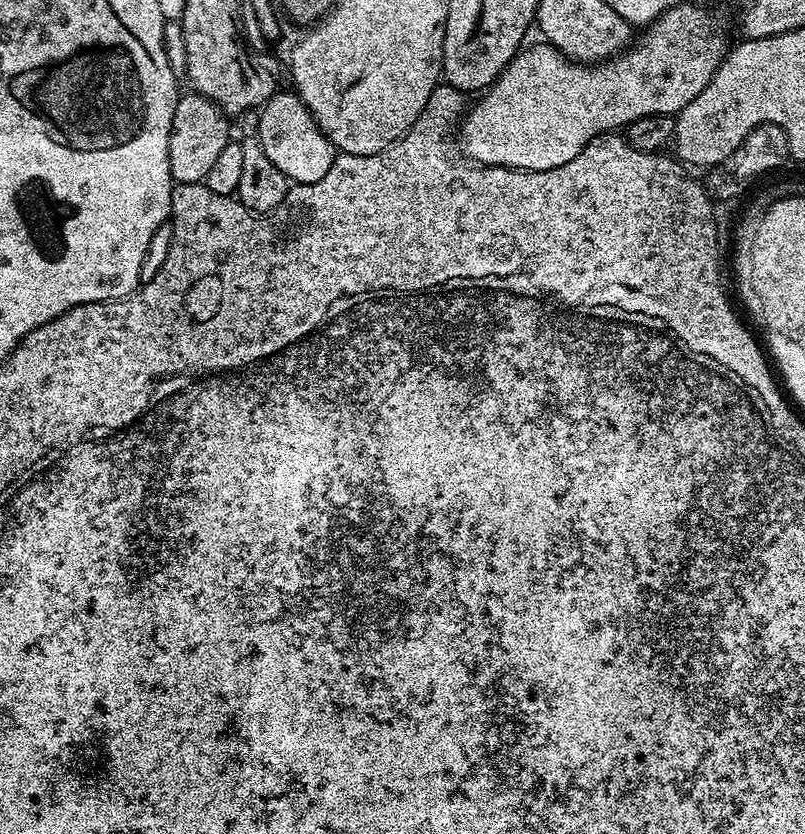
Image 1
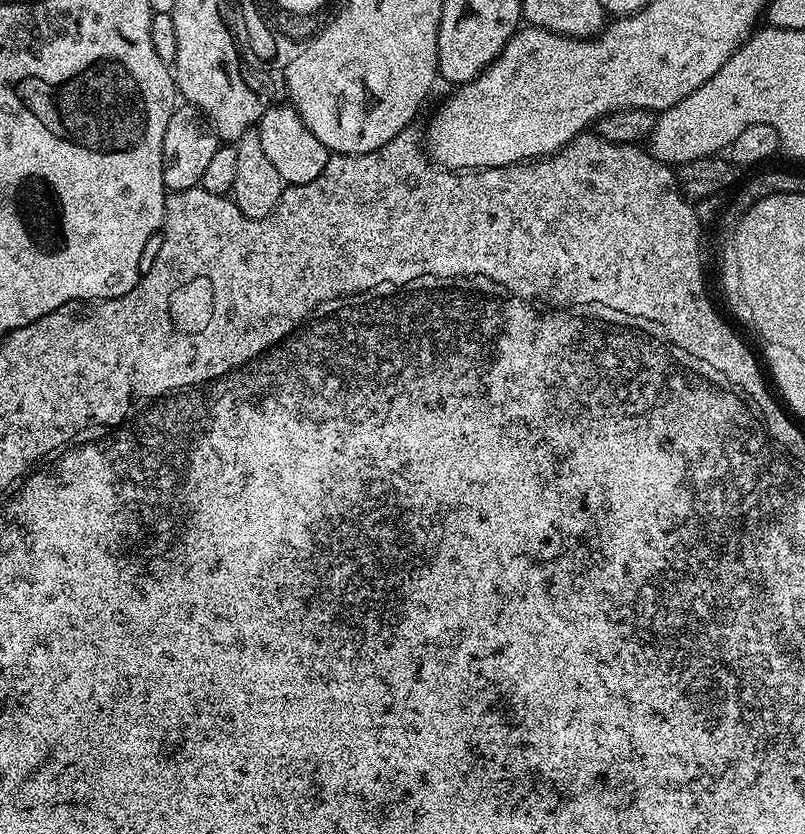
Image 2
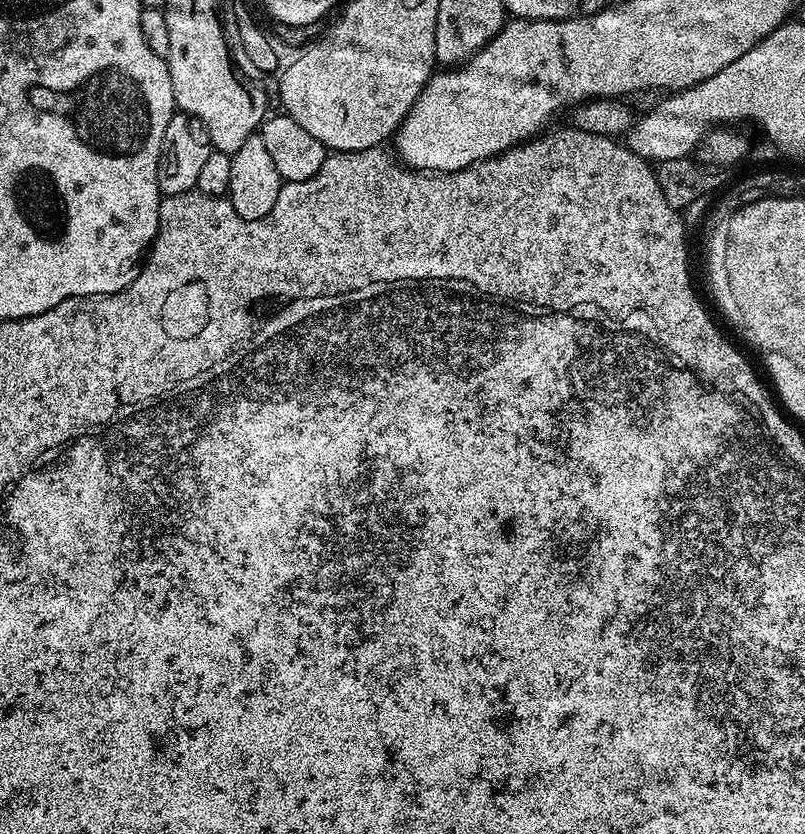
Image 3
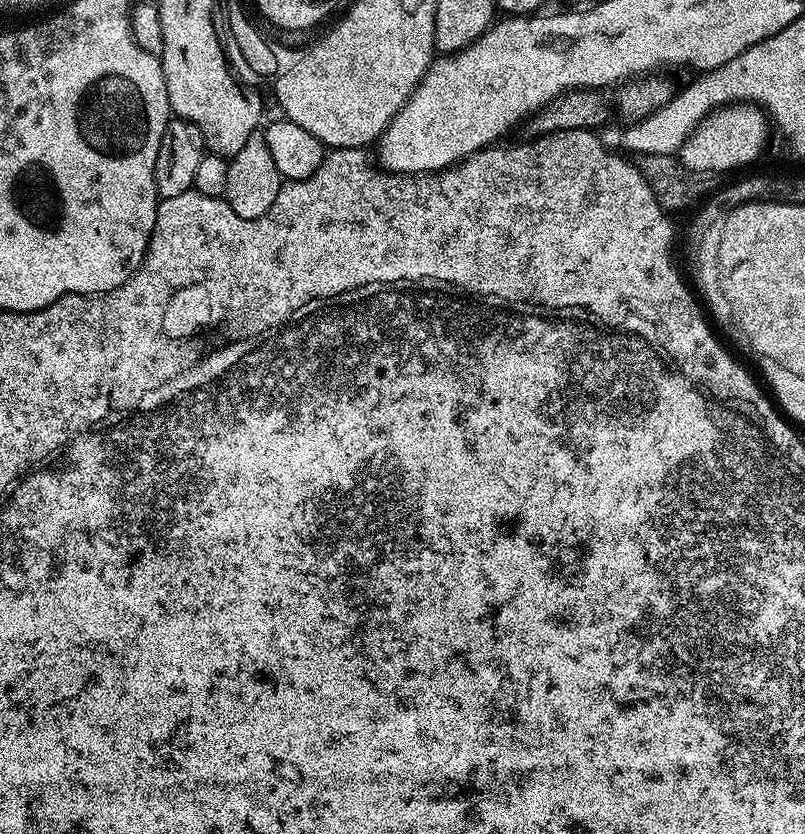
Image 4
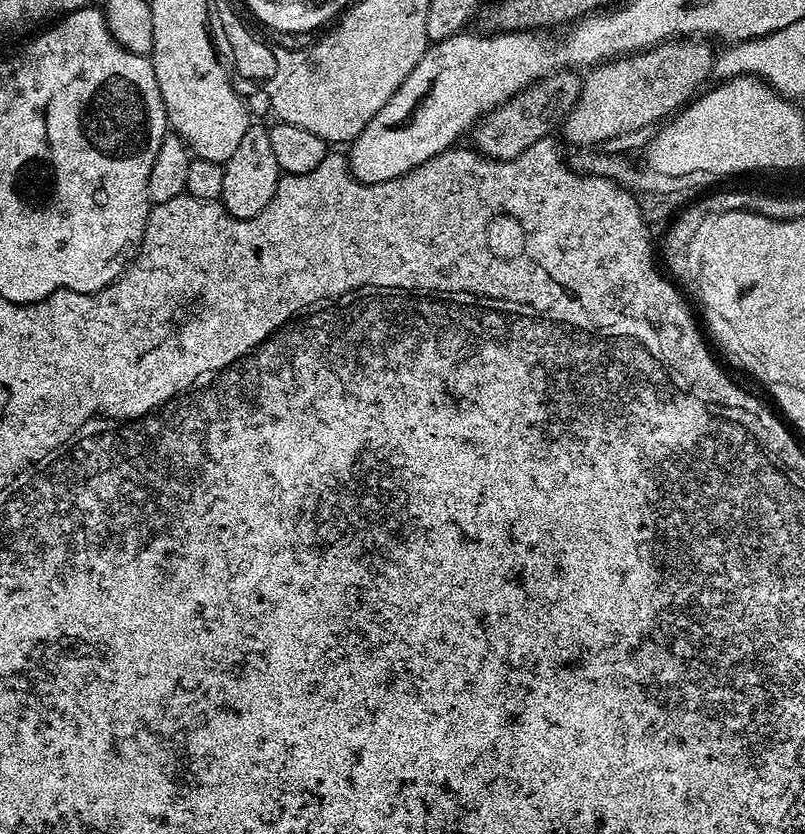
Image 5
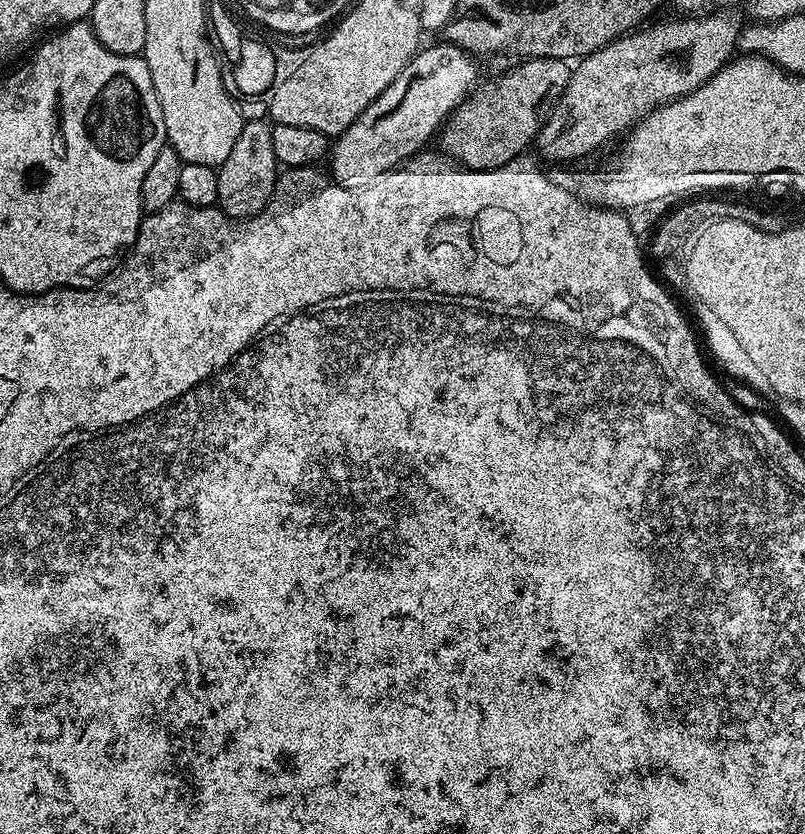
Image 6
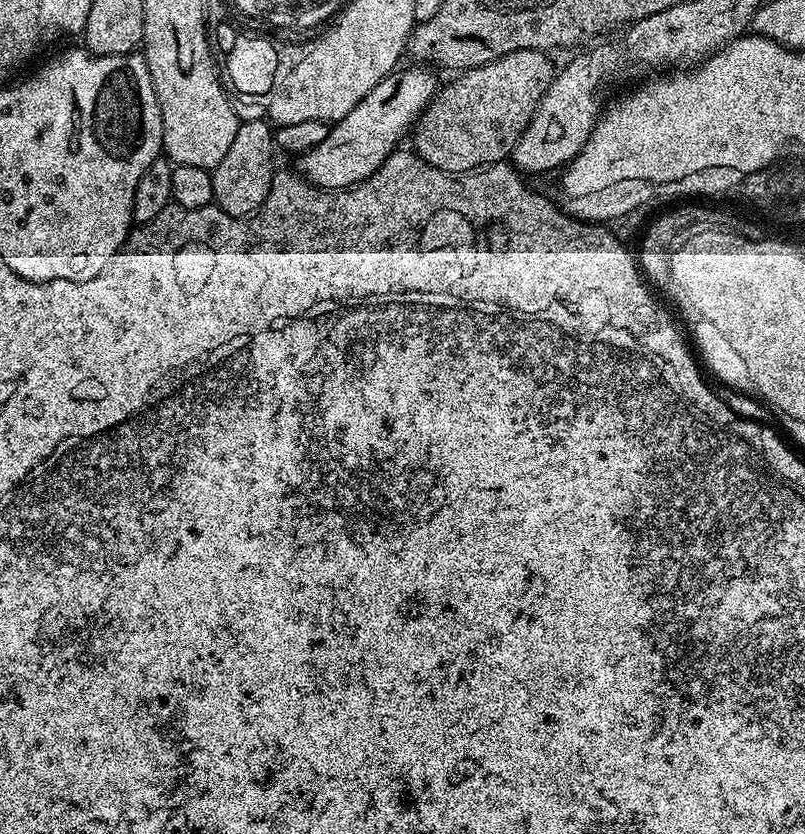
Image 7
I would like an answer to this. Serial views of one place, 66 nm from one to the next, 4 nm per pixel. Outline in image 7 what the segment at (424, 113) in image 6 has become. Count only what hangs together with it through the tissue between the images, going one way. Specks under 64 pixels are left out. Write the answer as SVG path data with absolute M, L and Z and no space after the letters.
M412 66L409 72L397 70L387 76L346 118L336 121L328 129L328 137L314 150L299 153L300 160L294 165L295 171L303 176L315 188L339 190L354 188L369 180L390 158L392 153L401 147L400 139L413 131L414 125L423 116L428 103L435 98L438 91L435 71L424 66Z

